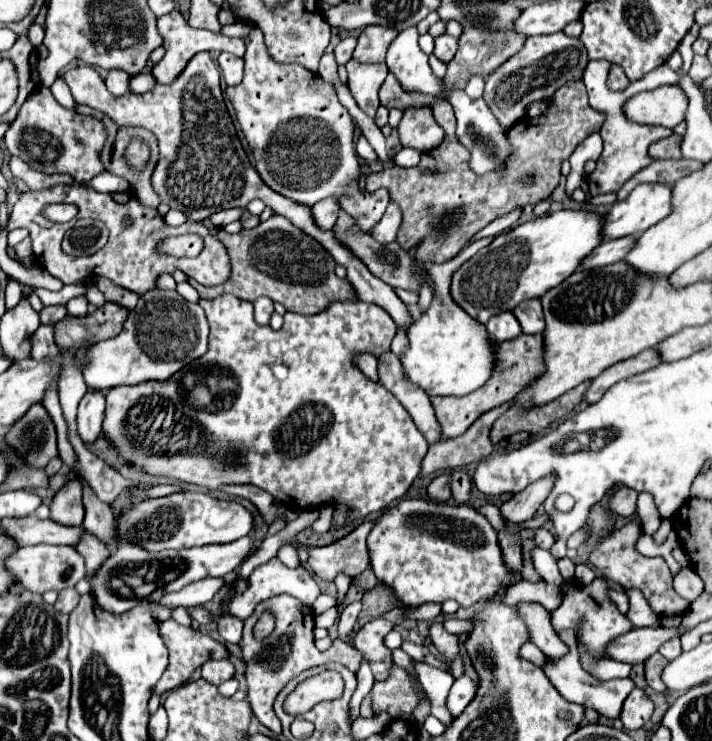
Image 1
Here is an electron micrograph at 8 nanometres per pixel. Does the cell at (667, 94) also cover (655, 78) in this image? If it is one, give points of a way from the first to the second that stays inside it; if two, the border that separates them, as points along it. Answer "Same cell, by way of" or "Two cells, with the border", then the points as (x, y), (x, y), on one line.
Two cells, with the border (672, 129), (659, 125), (636, 123), (626, 117), (624, 107), (627, 100), (638, 93), (657, 89), (662, 85), (678, 84)

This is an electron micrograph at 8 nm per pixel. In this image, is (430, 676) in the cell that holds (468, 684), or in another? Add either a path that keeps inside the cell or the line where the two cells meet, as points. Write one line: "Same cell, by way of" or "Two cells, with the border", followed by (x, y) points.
Two cells, with the border (453, 718), (446, 701), (455, 680)

